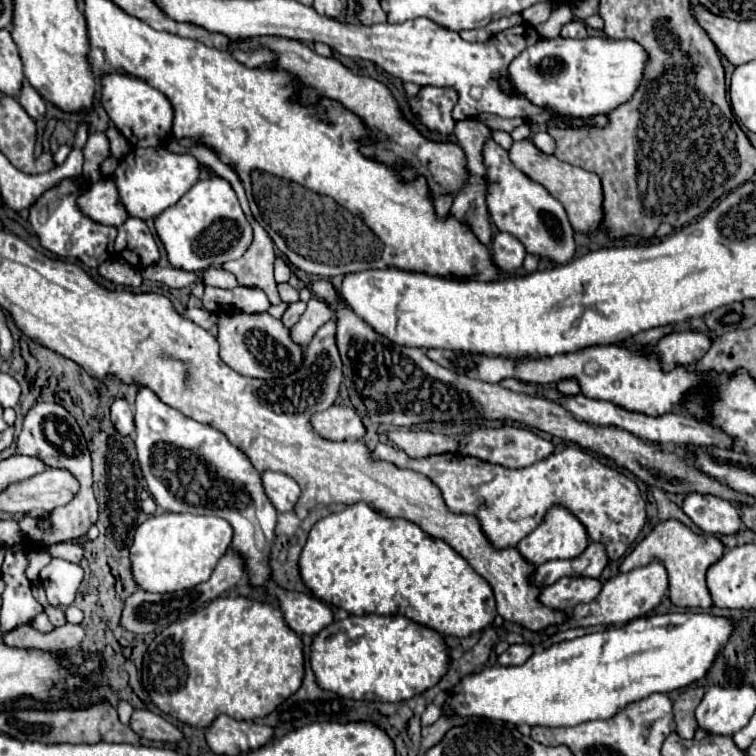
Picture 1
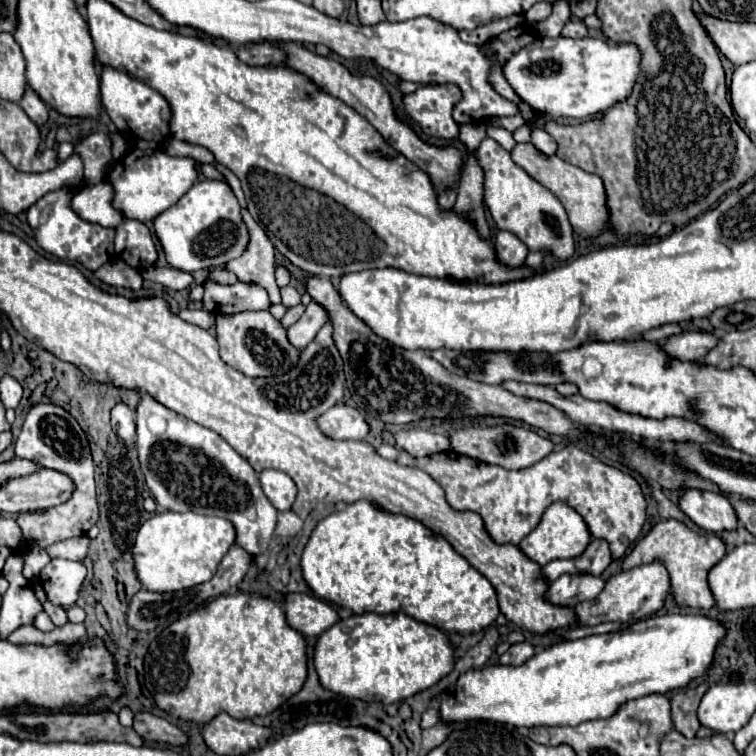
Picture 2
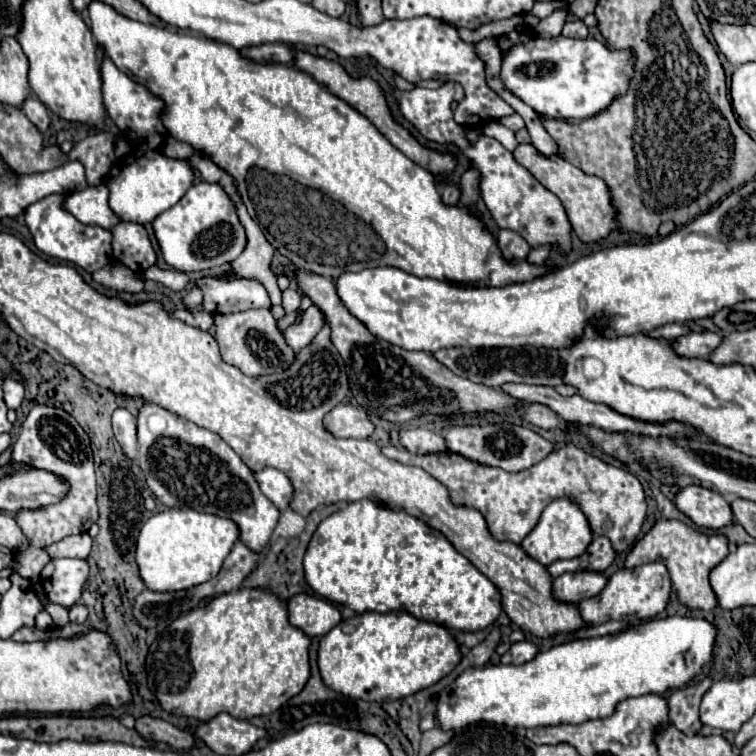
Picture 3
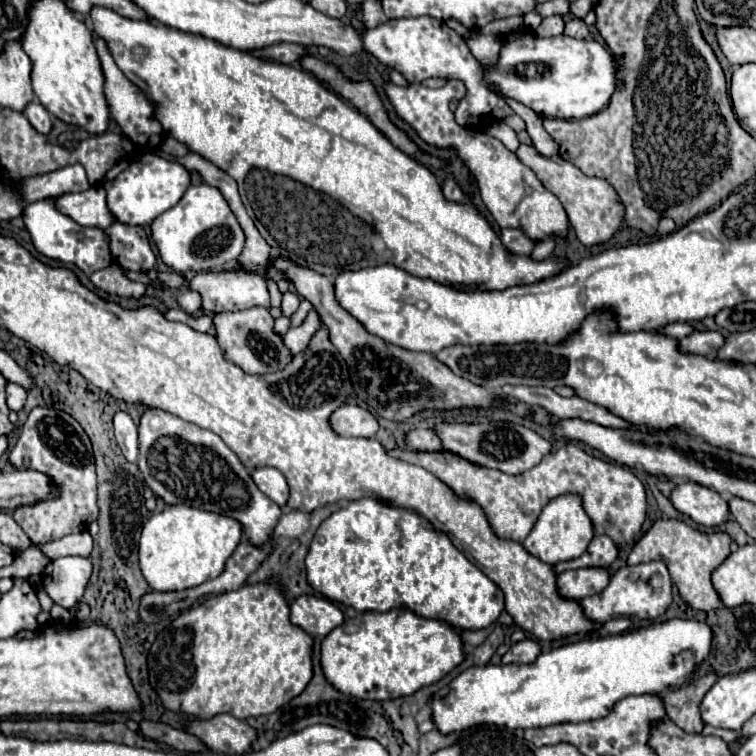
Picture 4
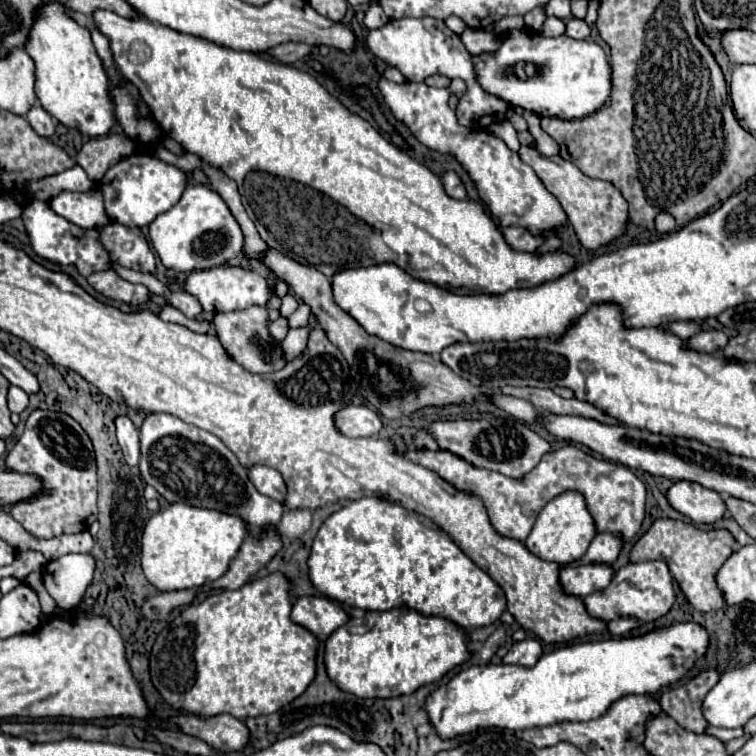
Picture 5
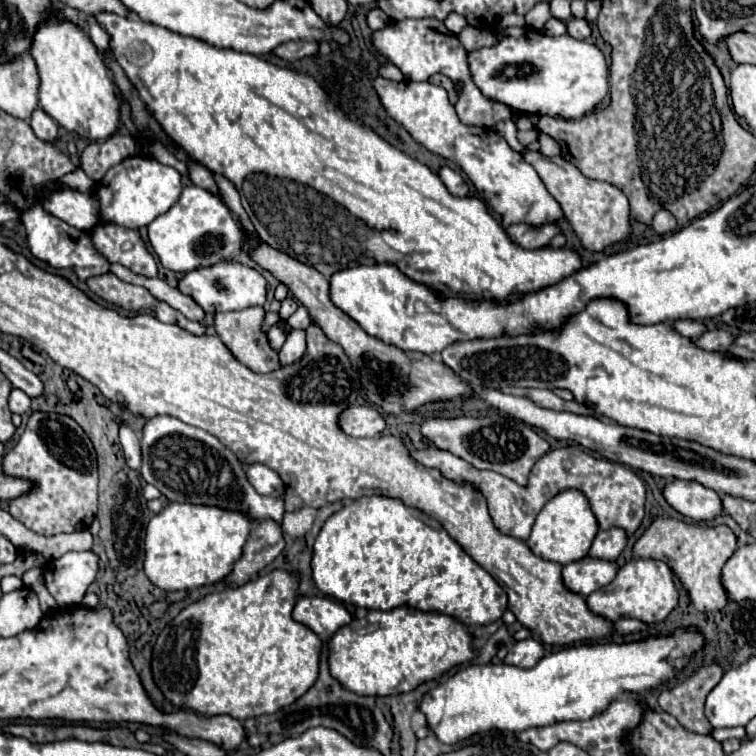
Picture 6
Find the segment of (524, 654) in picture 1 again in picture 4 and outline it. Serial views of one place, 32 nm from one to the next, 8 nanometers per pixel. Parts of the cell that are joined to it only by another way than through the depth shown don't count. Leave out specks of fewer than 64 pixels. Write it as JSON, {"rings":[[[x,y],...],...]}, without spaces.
{"rings":[[[522,640],[512,644],[512,648],[502,656],[504,664],[530,664],[540,654],[540,646],[534,640]]]}

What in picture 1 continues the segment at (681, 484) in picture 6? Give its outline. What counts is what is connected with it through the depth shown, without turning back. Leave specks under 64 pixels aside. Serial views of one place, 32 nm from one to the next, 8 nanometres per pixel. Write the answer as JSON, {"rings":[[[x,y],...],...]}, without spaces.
{"rings":[[[688,494],[682,510],[706,534],[738,534],[742,530],[738,508],[716,496]]]}

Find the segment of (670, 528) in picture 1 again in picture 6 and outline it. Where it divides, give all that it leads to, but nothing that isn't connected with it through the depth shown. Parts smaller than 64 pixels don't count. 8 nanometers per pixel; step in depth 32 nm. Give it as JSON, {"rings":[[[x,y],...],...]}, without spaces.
{"rings":[[[656,518],[650,528],[636,540],[632,558],[654,558],[664,560],[670,570],[678,576],[692,604],[700,612],[714,612],[728,604],[726,590],[720,582],[720,572],[726,560],[736,550],[736,536],[726,526],[702,528],[698,524],[686,524],[674,518]]]}

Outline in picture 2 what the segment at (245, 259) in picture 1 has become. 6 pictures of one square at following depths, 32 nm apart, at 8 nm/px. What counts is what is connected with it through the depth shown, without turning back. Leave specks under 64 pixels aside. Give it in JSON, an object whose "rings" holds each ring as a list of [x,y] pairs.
{"rings":[[[242,210],[242,216],[250,228],[250,244],[240,258],[230,260],[224,268],[234,272],[240,282],[260,284],[268,292],[270,302],[280,304],[280,290],[274,278],[274,244],[246,210]]]}

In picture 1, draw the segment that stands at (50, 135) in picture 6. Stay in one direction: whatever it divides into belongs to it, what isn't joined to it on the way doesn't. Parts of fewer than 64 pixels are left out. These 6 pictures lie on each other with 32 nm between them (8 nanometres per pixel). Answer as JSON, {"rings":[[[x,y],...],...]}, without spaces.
{"rings":[[[24,80],[22,88],[20,88],[20,94],[18,94],[18,102],[22,104],[22,108],[30,114],[30,118],[34,120],[40,120],[44,118],[44,110],[46,110],[46,104],[44,104],[44,98],[28,84],[28,80]]]}

